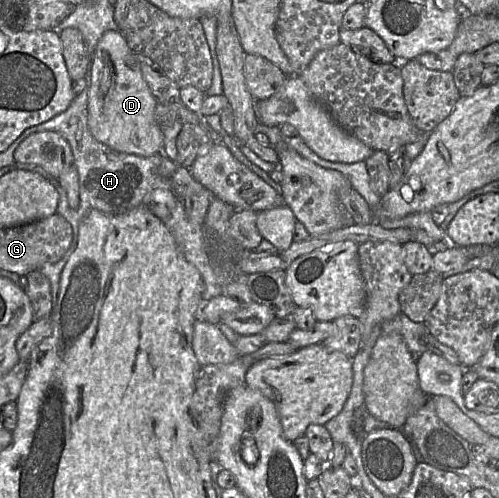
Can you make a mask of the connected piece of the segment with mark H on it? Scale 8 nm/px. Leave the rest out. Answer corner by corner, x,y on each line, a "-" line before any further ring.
85,88
62,113
30,130
29,136
43,131
60,134
70,145
74,165
78,172
79,192
82,200
76,212
81,222
91,209
105,214
124,214
139,206
147,207
173,235
175,242
185,259
200,272
204,290
202,299
210,301
222,295
223,288
235,281
244,281
247,277
239,267
244,253
242,246
229,234
208,233
204,224
194,224
185,212
182,202
176,197
171,187
171,178
158,173
163,153
149,157
126,154
115,151
98,142
88,128
88,88

